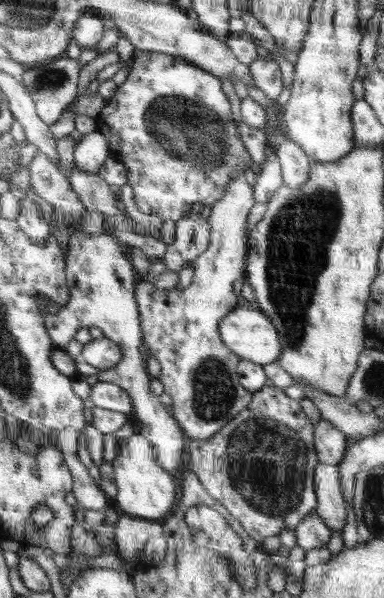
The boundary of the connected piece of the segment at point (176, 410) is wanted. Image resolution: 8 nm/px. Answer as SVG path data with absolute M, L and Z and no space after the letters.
M239 174L235 176L221 200L213 204L209 216L209 248L194 260L192 283L183 287L177 300L163 298L163 291L153 282L147 280L135 283L135 300L139 310L142 339L153 356L161 365L159 380L163 383L165 394L170 394L173 406L169 407L174 419L178 422L184 436L189 439L205 440L217 435L218 432L243 409L247 410L252 393L241 386L237 367L239 358L223 342L219 334L219 323L243 302L233 293L233 282L245 275L246 258L248 255L247 216L256 201L252 192L251 176Z

